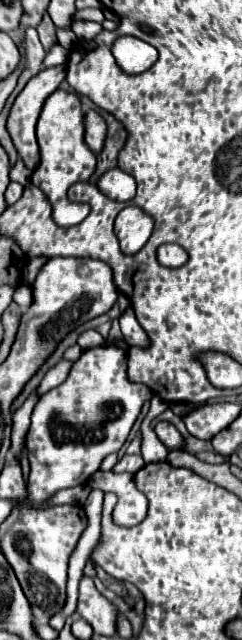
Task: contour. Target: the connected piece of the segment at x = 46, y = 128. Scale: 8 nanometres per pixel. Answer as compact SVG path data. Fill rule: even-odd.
M56 89L42 107L36 125L38 145L40 145L40 165L32 173L30 181L36 183L52 203L52 219L60 227L72 227L82 223L90 213L87 203L72 203L67 192L70 185L78 181L88 181L96 169L96 156L84 145L84 123L80 111L80 99L76 93Z

